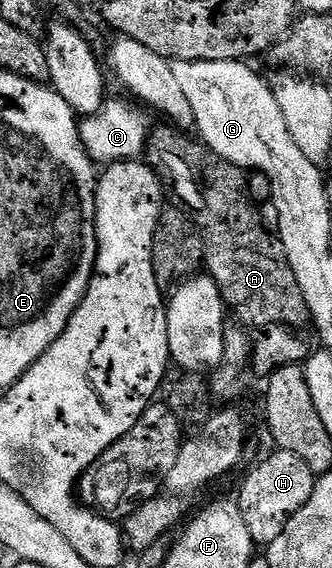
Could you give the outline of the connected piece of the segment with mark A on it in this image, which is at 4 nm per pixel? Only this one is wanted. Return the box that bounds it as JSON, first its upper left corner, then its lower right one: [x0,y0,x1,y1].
[145,125,309,328]

